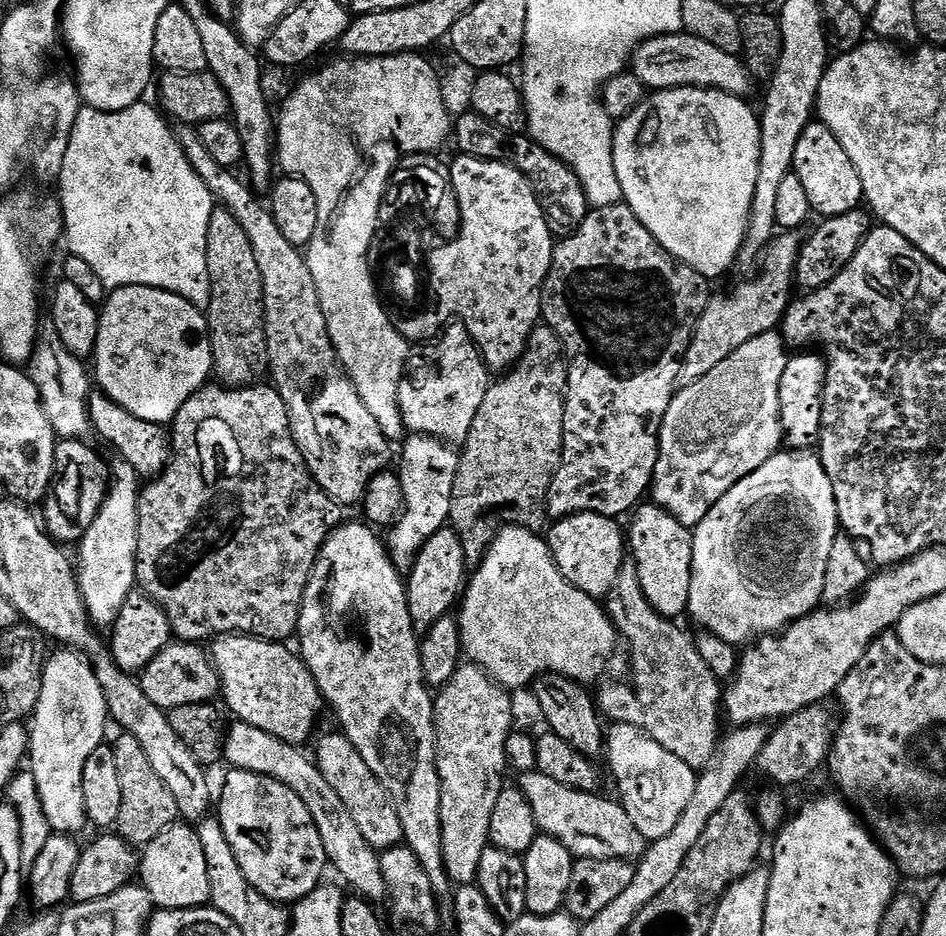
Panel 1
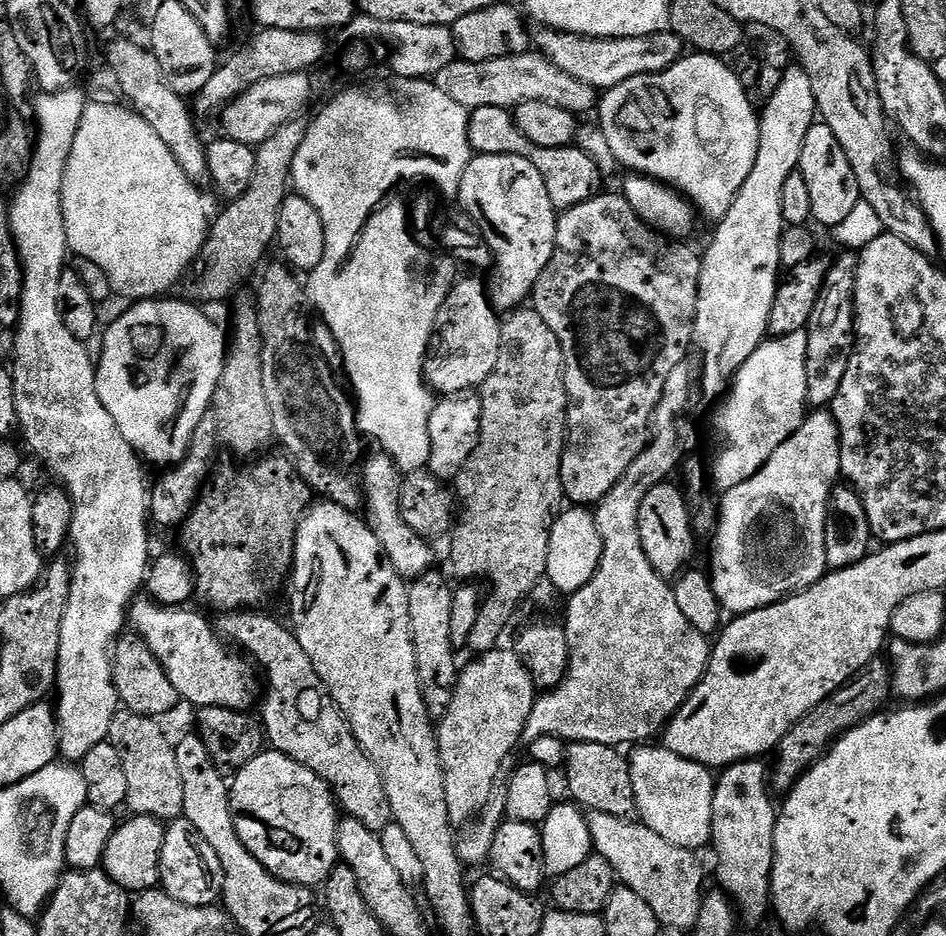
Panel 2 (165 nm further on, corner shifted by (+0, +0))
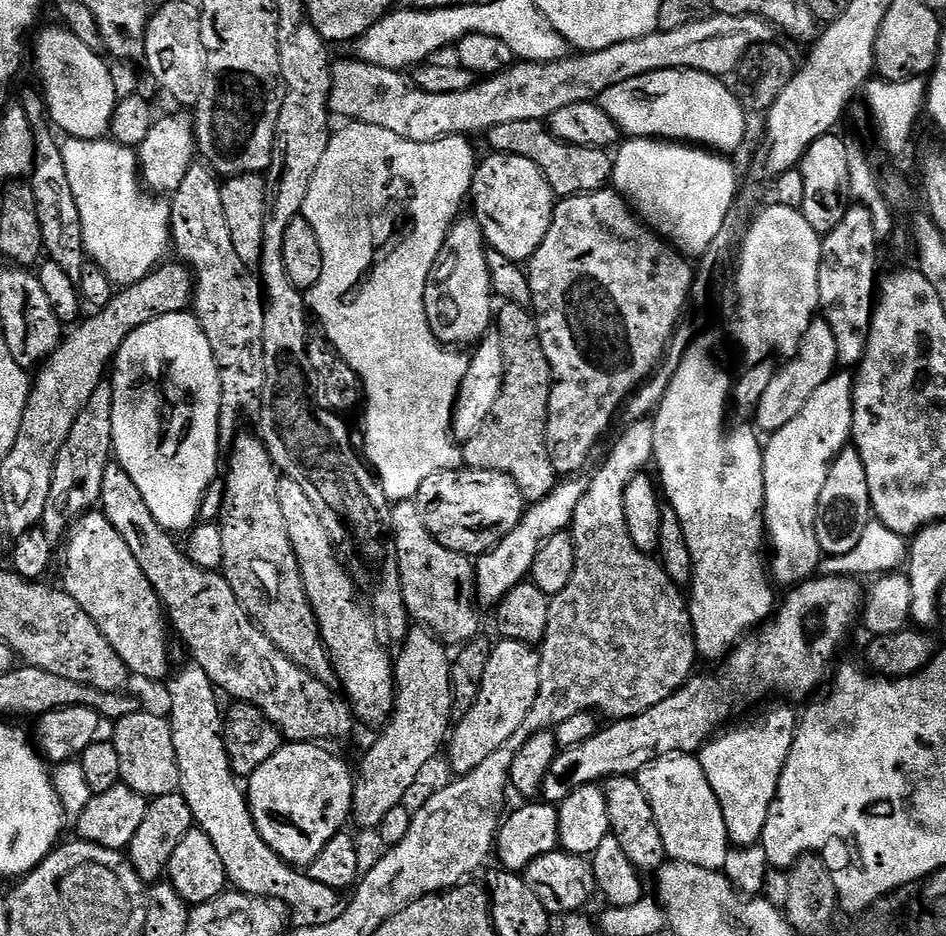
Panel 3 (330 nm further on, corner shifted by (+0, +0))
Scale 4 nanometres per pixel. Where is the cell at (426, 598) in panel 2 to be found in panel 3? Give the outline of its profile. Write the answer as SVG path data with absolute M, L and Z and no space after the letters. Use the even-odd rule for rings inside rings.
M412 626L408 629L408 635L404 637L402 641L402 647L404 649L400 652L400 657L397 655L394 660L394 675L396 677L396 702L392 710L390 719L383 725L380 737L373 742L368 748L368 753L360 760L360 768L358 764L358 771L354 776L354 787L352 790L352 815L353 821L357 820L364 828L370 828L370 830L376 830L379 825L386 818L386 814L394 810L395 807L403 805L408 796L408 791L416 784L416 779L424 772L424 767L435 758L436 755L441 755L442 749L445 747L446 741L450 736L450 729L454 724L454 717L452 715L452 679L450 678L450 670L452 669L452 662L450 659L449 649L446 647L444 641L438 639L433 632L429 632L427 628L423 626Z

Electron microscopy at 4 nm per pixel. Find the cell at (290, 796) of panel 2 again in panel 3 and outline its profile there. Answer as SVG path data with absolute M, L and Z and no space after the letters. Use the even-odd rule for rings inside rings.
M281 743L273 756L266 758L254 774L247 777L246 795L248 798L247 815L252 816L252 824L258 835L264 839L265 849L276 852L293 866L307 866L322 854L322 846L330 842L338 833L345 831L352 815L352 790L354 787L354 768L340 756L327 752L327 747L319 743Z

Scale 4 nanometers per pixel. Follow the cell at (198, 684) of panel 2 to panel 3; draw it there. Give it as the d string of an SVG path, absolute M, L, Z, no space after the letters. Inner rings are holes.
M93 510L72 525L63 548L64 591L82 606L82 610L86 610L86 614L90 614L90 618L94 618L98 630L106 642L114 646L114 654L126 662L133 677L167 681L172 656L168 653L170 624L166 611L122 535L102 511Z

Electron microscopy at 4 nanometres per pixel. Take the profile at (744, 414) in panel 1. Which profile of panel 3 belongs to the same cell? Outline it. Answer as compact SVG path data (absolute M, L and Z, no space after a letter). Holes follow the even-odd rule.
M822 318L813 320L796 350L796 355L785 363L788 364L785 368L781 367L777 371L766 394L762 394L762 402L756 407L754 420L761 433L771 434L782 430L782 426L786 426L790 418L798 418L806 402L810 402L810 394L814 394L814 390L818 390L818 386L822 386L822 382L826 382L837 371L836 354L834 334L831 333L828 323Z

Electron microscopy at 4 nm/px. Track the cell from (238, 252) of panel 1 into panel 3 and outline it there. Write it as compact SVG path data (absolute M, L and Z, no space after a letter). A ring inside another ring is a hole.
M241 431L231 441L232 458L229 460L228 478L222 482L224 501L220 511L218 525L222 534L221 569L226 582L237 596L237 602L249 614L249 618L265 632L278 650L286 654L294 663L318 679L328 682L333 679L334 665L328 657L328 647L320 633L306 586L302 582L302 570L298 570L298 558L290 542L290 530L286 530L286 518L282 514L282 505L278 499L278 486L282 473L272 462L267 446L255 431Z

